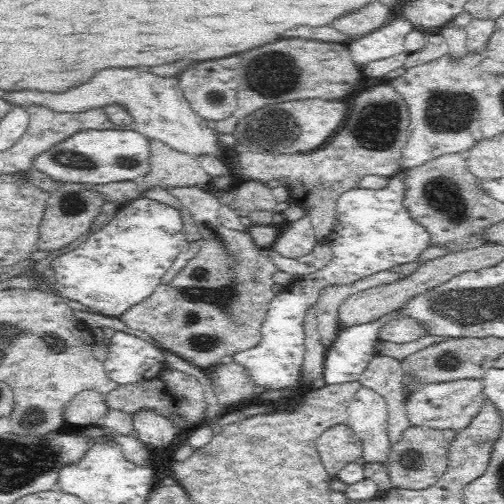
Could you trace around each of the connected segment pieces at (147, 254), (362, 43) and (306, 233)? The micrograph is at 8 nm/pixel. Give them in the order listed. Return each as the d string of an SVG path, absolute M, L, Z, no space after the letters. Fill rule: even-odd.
M147 197L138 198L128 204L130 206L122 214L118 214L108 226L104 226L96 234L90 232L86 240L80 242L76 248L56 256L51 261L50 265L56 279L53 287L57 289L54 293L80 302L90 312L108 316L108 318L121 315L132 304L138 304L154 294L154 291L161 285L160 278L166 274L166 270L172 266L174 258L178 256L180 244L184 244L182 242L185 240L184 230L182 230L182 214L175 207Z
M394 18L388 24L384 24L350 44L350 52L356 60L357 66L362 66L370 61L390 58L405 52L405 38L416 28L407 20Z
M304 210L304 214L290 222L288 228L277 236L273 242L273 252L282 258L298 258L308 254L320 240L311 223L311 212Z

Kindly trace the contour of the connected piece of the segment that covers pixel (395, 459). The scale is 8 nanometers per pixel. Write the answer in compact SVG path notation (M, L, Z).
M409 426L398 444L387 452L388 474L395 489L422 490L432 485L445 471L448 445L455 431L433 431L431 428Z

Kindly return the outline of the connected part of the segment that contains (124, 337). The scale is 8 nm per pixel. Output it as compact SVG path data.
M115 331L107 336L104 343L108 355L106 360L100 363L106 378L114 384L123 385L150 380L158 374L160 368L164 368L166 365L166 356L164 356L162 348L156 347L135 335Z

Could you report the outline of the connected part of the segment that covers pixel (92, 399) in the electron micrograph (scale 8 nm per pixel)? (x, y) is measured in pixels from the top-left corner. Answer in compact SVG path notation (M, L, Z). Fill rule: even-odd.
M84 391L67 404L63 410L63 417L65 418L66 425L73 425L76 429L88 426L98 425L100 419L108 414L109 408L105 403L105 397L96 391Z

